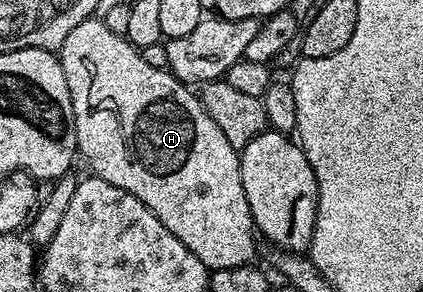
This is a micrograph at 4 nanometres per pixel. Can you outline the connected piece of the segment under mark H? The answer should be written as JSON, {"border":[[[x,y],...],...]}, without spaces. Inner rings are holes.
{"border":[[[102,18],[80,22],[76,30],[69,32],[62,39],[60,59],[72,98],[78,151],[81,159],[90,163],[89,171],[140,198],[206,268],[247,267],[258,244],[254,241],[252,210],[244,194],[242,157],[239,149],[224,138],[220,126],[212,122],[201,99],[169,70],[144,62],[141,51],[125,36],[112,34]]]}

